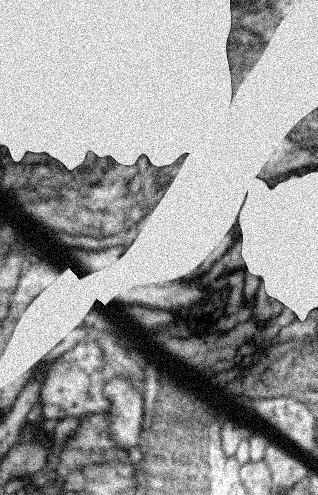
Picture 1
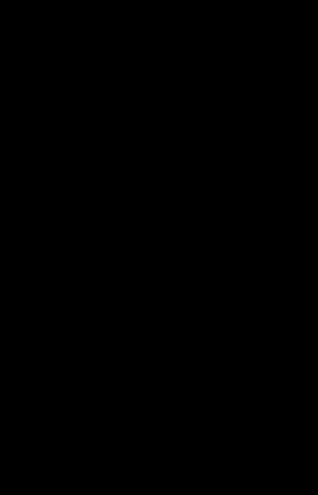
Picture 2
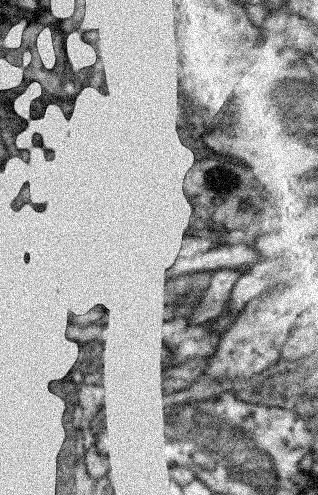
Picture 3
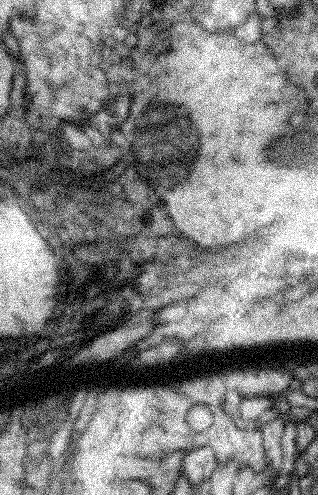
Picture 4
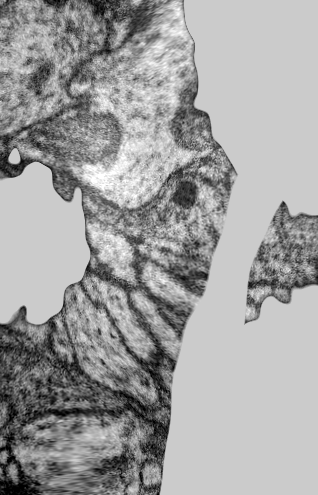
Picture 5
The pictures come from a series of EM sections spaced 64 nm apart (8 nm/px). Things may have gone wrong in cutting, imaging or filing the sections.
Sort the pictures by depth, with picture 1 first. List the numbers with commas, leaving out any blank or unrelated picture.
1, 3, 5, 4

